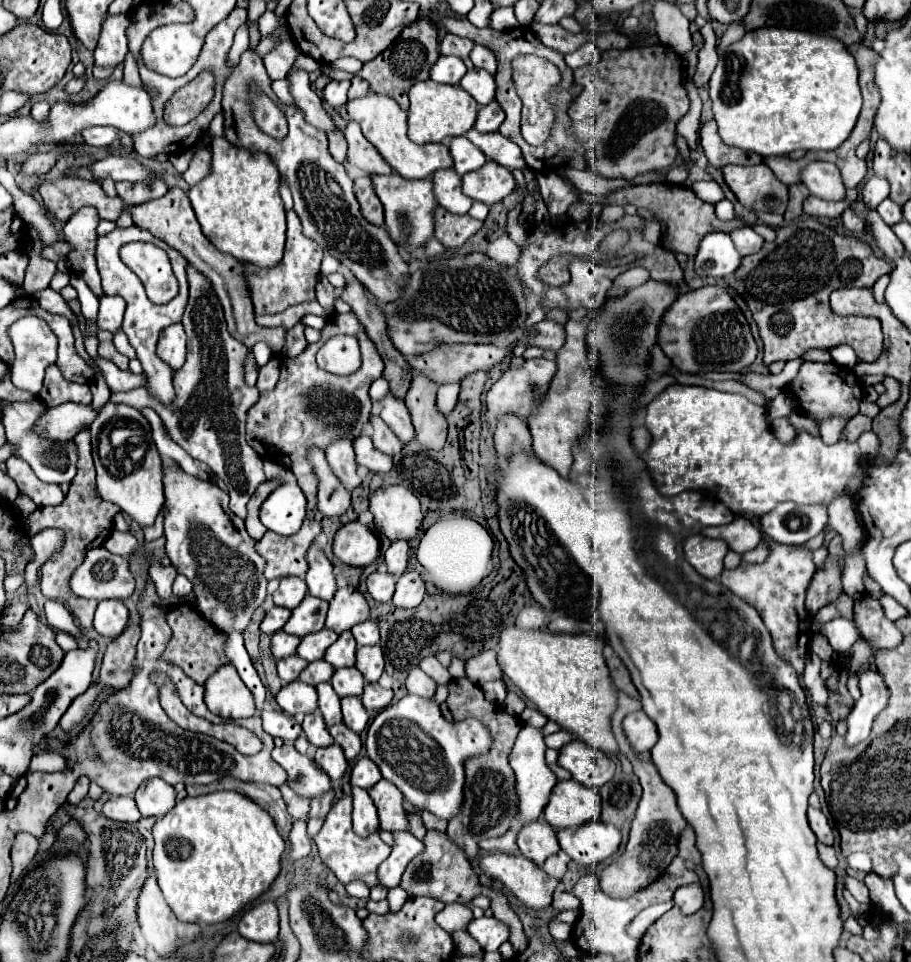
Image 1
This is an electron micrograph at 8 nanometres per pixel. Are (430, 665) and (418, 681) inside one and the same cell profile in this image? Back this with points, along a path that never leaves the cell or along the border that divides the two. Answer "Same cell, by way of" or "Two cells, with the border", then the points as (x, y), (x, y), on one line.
Two cells, with the border (418, 667), (421, 668), (423, 672), (426, 672), (427, 676), (429, 676), (430, 679), (433, 679), (438, 685)

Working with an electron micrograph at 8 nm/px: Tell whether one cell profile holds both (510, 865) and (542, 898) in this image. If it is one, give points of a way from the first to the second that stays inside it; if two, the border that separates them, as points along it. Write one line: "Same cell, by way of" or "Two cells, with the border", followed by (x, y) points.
Same cell, by way of (534, 889)

